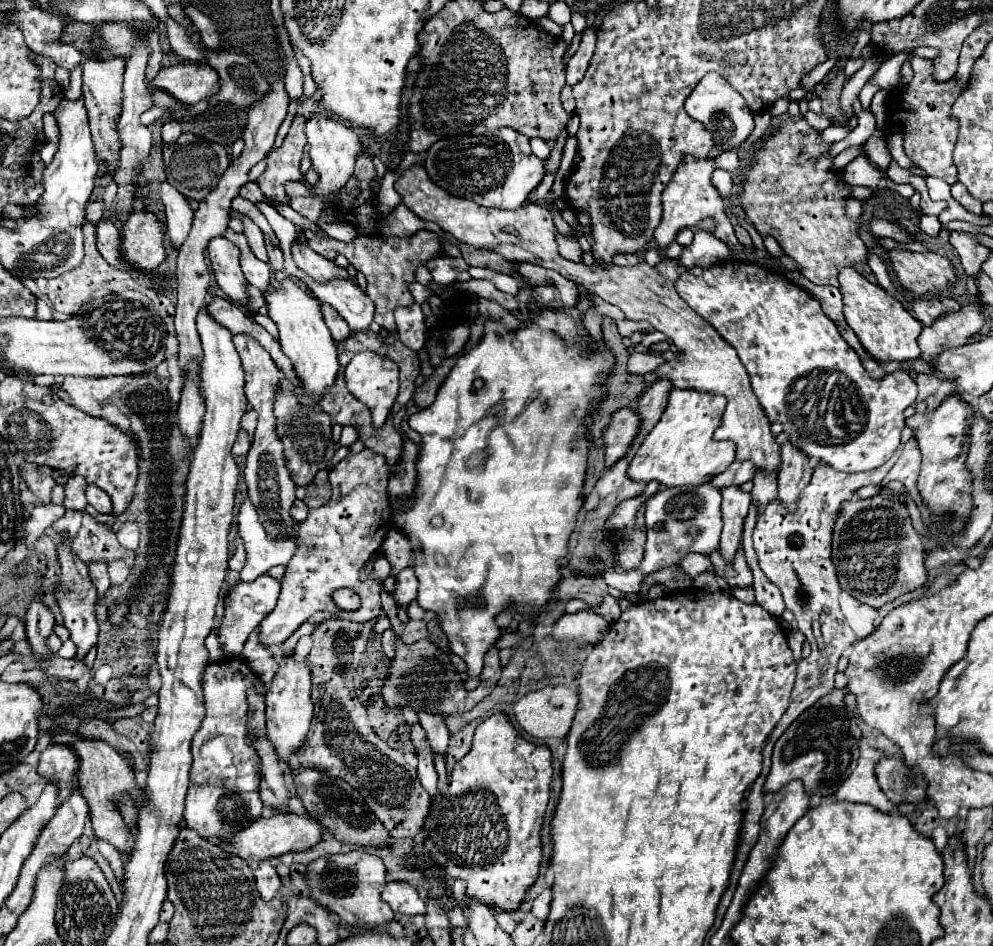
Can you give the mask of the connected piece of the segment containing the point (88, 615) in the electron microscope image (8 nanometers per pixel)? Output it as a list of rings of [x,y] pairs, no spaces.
[[[66,542],[58,544],[58,560],[60,560],[62,570],[60,570],[60,580],[56,588],[56,600],[64,616],[64,626],[70,630],[70,640],[78,646],[76,658],[84,658],[86,652],[98,642],[98,620],[94,612],[94,606],[98,602],[96,588],[92,586],[88,566],[76,558],[76,554],[70,550],[70,544]]]

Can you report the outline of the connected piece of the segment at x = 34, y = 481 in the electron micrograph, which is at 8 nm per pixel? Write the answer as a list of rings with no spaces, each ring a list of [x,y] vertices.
[[[22,464],[22,476],[28,484],[28,488],[42,500],[42,504],[50,504],[52,498],[52,488],[56,486],[52,476],[42,476],[36,470],[36,464]]]

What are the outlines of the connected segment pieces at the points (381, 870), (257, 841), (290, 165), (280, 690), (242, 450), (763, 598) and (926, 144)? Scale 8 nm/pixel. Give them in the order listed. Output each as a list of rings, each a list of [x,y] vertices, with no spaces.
[[[354,850],[350,854],[322,856],[308,866],[308,886],[312,898],[340,916],[342,922],[350,924],[354,930],[378,930],[392,922],[394,912],[386,902],[380,900],[380,892],[386,884],[384,862],[374,854],[364,854]]]
[[[276,814],[274,818],[266,820],[260,818],[256,822],[252,822],[248,828],[236,832],[236,836],[228,838],[228,840],[220,840],[218,844],[222,848],[226,848],[230,854],[236,854],[240,858],[256,858],[256,860],[268,860],[272,856],[282,856],[288,852],[302,852],[308,850],[312,846],[316,846],[322,840],[322,824],[318,818],[312,818],[308,814]]]
[[[296,116],[282,146],[272,148],[272,152],[266,154],[266,170],[258,178],[258,186],[262,194],[270,198],[274,204],[290,204],[288,194],[284,190],[286,182],[306,184],[304,174],[300,170],[300,162],[306,146],[304,126],[306,126],[306,118]]]
[[[286,658],[274,676],[274,682],[268,686],[266,696],[266,718],[268,718],[268,740],[276,746],[276,758],[288,766],[290,756],[300,750],[306,740],[310,722],[312,722],[312,700],[310,700],[310,668],[306,664],[296,664],[292,658]]]
[[[240,430],[238,436],[236,436],[232,454],[234,454],[234,456],[244,456],[244,454],[248,452],[248,446],[250,446],[250,436],[248,436],[244,430]]]
[[[752,504],[750,506],[750,512],[746,516],[746,526],[744,526],[744,556],[746,556],[746,562],[754,574],[754,596],[756,596],[756,604],[762,606],[764,610],[768,610],[770,614],[774,616],[782,616],[784,612],[784,602],[782,602],[782,594],[780,590],[776,590],[776,586],[762,574],[760,566],[758,566],[758,560],[756,560],[756,552],[752,548],[752,530],[754,530],[754,524],[756,524],[756,518],[758,518],[758,510],[756,506]]]
[[[912,58],[914,78],[908,84],[906,94],[900,98],[892,98],[892,118],[894,124],[900,126],[904,132],[904,150],[908,158],[926,170],[928,176],[936,176],[946,180],[948,184],[954,184],[954,162],[952,162],[952,150],[954,150],[954,132],[958,130],[958,122],[950,118],[950,108],[956,102],[960,94],[960,86],[954,80],[948,82],[936,82],[932,78],[932,62],[926,58]]]

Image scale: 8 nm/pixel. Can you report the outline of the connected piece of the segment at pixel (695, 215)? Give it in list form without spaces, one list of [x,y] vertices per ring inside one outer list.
[[[686,158],[680,168],[676,170],[674,178],[670,180],[670,184],[666,186],[664,194],[662,194],[662,206],[664,206],[664,214],[662,214],[662,222],[656,228],[654,240],[658,250],[662,252],[664,248],[668,248],[668,244],[672,244],[678,236],[678,232],[685,227],[691,227],[692,224],[698,224],[698,218],[716,218],[716,228],[714,234],[732,244],[734,250],[740,248],[740,242],[734,240],[734,228],[730,224],[730,216],[724,212],[724,204],[722,198],[718,194],[718,190],[712,186],[710,182],[710,174],[714,172],[714,160],[712,158],[704,158],[704,160],[694,160],[694,158]]]

